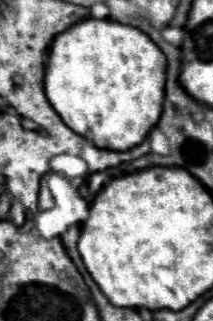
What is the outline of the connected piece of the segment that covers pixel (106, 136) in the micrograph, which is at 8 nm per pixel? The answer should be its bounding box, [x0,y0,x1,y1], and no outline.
[44,18,166,150]

